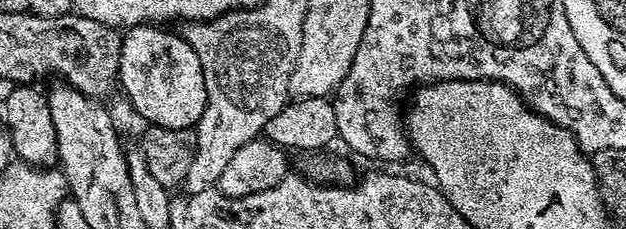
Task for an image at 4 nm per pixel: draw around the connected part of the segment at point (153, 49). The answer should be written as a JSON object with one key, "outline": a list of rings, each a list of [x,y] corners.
{"outline":[[[136,24],[134,28],[124,29],[121,38],[121,53],[119,54],[119,70],[117,71],[119,88],[125,91],[125,96],[133,103],[134,110],[137,111],[143,119],[147,120],[145,122],[148,122],[150,125],[169,128],[193,128],[199,122],[199,118],[207,106],[207,90],[203,86],[203,70],[199,66],[199,54],[195,54],[195,50],[191,50],[191,46],[176,31],[164,32],[165,30],[164,27],[151,24]]]}

